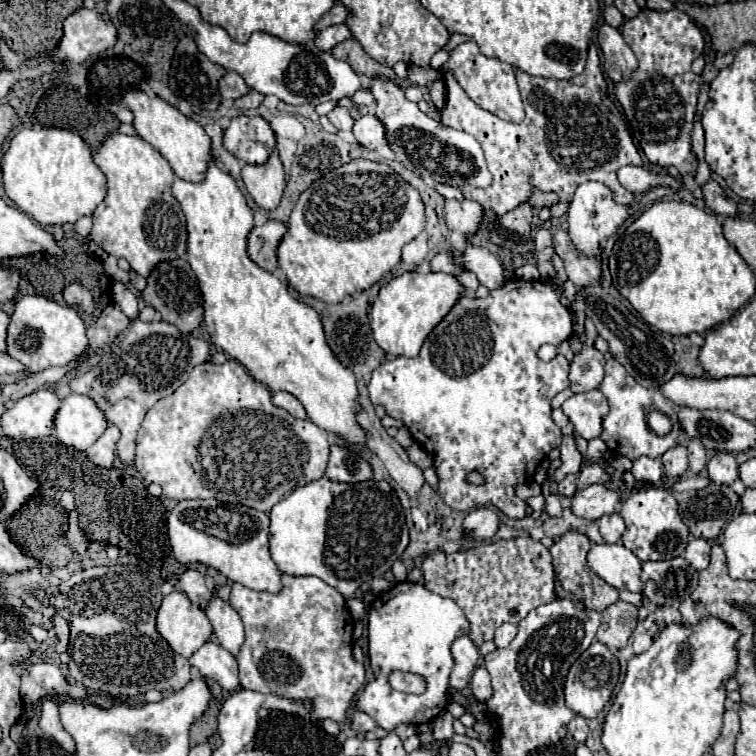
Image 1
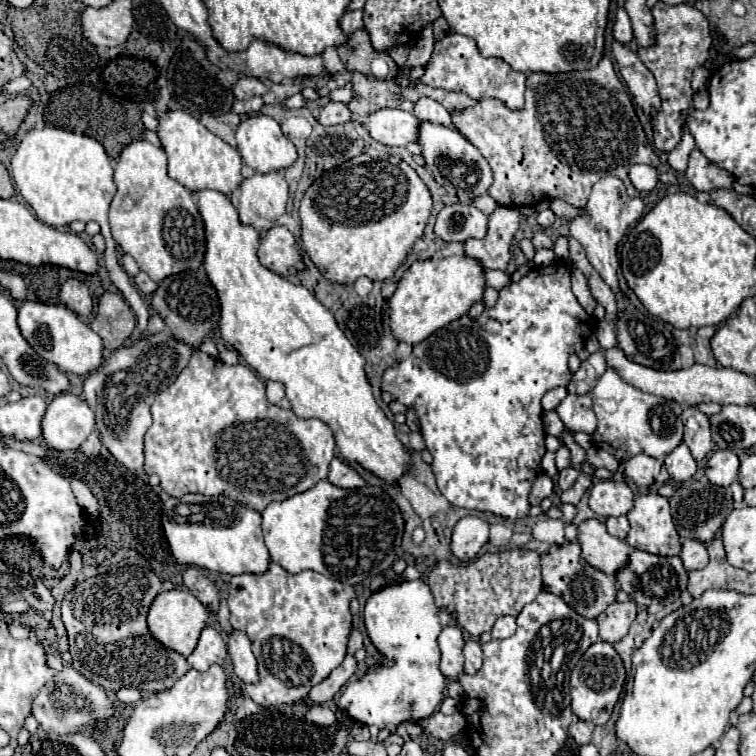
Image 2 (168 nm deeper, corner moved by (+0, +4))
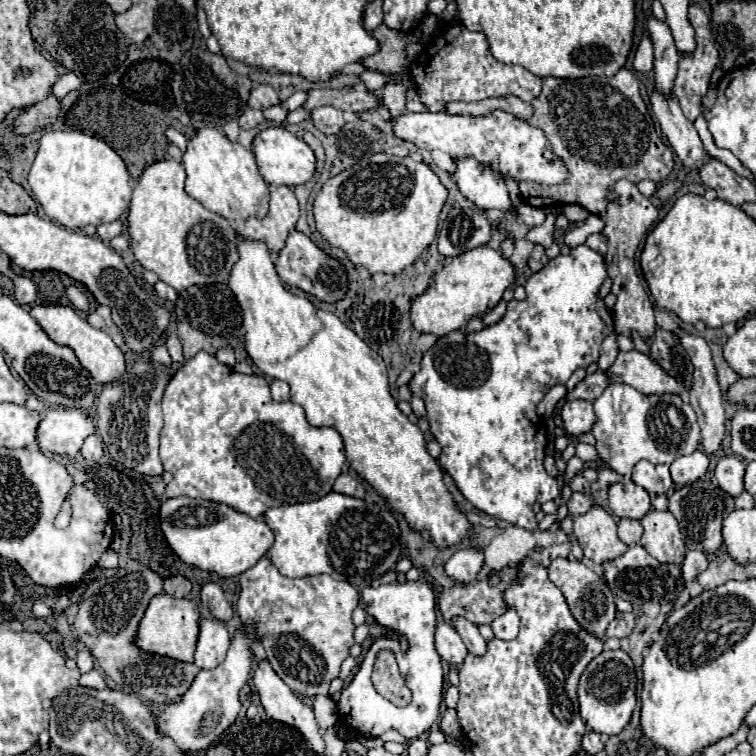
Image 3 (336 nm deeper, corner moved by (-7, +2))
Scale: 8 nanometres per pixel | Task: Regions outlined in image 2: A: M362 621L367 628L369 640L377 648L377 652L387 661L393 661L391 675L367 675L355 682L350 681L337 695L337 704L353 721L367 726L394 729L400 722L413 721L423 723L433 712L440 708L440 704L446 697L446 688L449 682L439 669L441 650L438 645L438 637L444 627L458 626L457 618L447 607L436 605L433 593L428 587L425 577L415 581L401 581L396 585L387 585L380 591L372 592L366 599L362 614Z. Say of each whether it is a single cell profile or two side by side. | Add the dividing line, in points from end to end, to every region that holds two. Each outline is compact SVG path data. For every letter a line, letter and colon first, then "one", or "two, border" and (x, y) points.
A: one

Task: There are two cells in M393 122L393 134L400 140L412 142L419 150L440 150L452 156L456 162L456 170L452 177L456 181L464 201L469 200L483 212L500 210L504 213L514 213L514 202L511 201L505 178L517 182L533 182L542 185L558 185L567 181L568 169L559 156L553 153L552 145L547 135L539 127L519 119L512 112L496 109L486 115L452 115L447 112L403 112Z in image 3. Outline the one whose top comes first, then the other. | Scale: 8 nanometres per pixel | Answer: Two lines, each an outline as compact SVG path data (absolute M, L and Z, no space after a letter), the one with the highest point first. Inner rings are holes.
M496 109L486 115L452 115L447 112L403 112L393 122L393 134L400 140L412 142L419 150L440 150L454 160L476 159L487 169L517 182L558 185L567 181L568 169L553 153L547 135L539 127L519 119L512 112Z
M473 158L455 162L457 168L452 177L464 201L471 201L483 212L499 209L504 213L514 213L515 204L510 199L505 178Z

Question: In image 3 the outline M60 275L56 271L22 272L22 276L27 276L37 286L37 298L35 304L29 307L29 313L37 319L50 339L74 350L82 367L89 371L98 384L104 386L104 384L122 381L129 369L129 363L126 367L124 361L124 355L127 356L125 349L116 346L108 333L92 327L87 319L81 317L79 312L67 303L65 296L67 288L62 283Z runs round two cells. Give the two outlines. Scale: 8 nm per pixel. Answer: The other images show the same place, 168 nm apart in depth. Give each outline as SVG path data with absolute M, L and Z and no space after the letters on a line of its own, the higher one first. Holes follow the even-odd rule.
M23 271L22 276L27 276L37 286L37 305L65 304L66 296L62 277L56 271Z
M67 302L53 305L33 304L29 307L29 313L34 319L37 319L38 324L46 331L50 339L74 350L82 367L86 368L101 386L122 381L123 376L128 373L129 363L126 367L126 361L124 361L124 355L127 356L125 349L116 346L108 333L92 327L71 304Z

